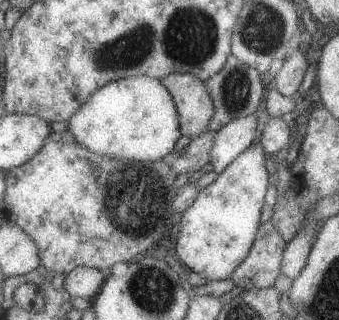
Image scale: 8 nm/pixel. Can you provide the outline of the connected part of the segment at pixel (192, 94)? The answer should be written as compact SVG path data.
M172 74L161 79L180 109L183 134L191 139L206 134L216 115L208 83L192 74Z

